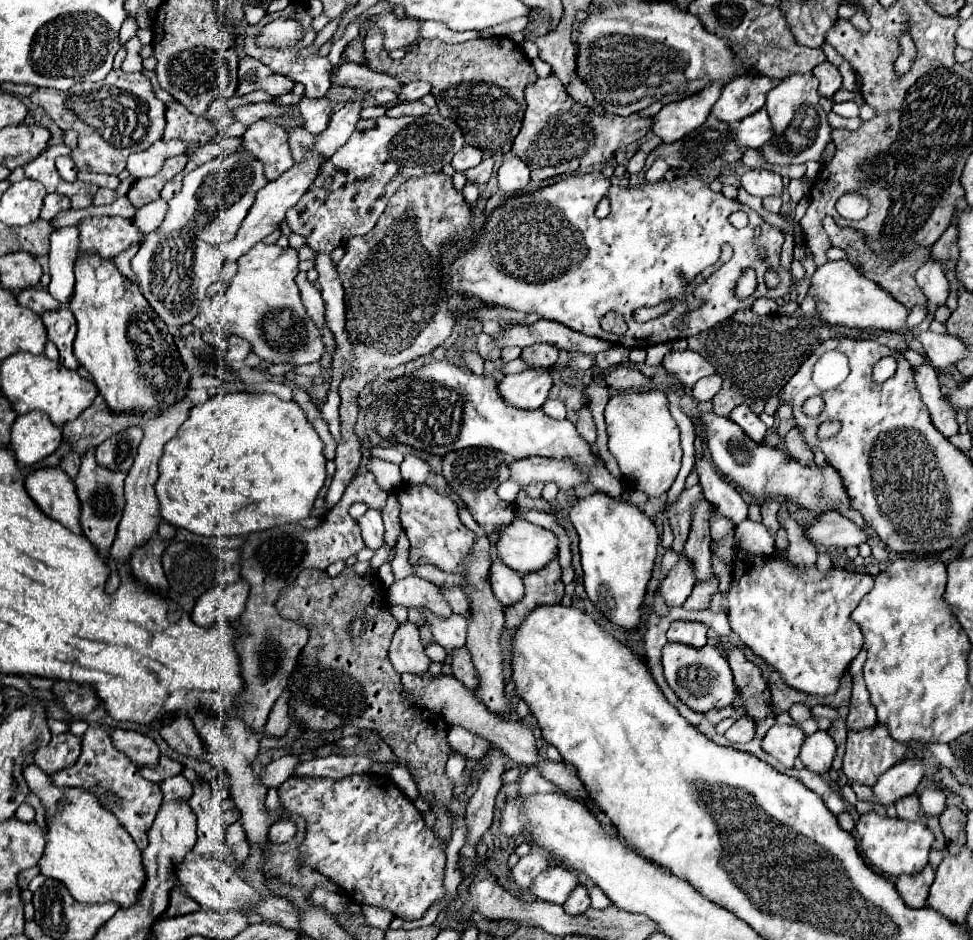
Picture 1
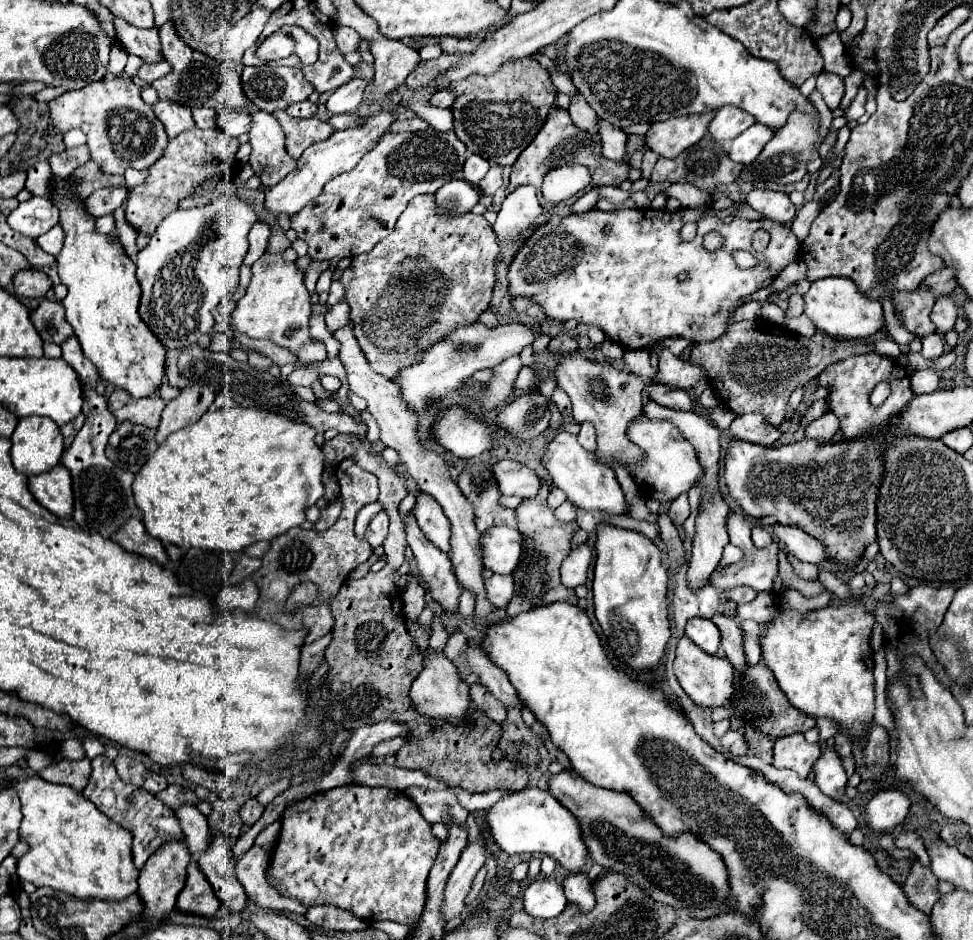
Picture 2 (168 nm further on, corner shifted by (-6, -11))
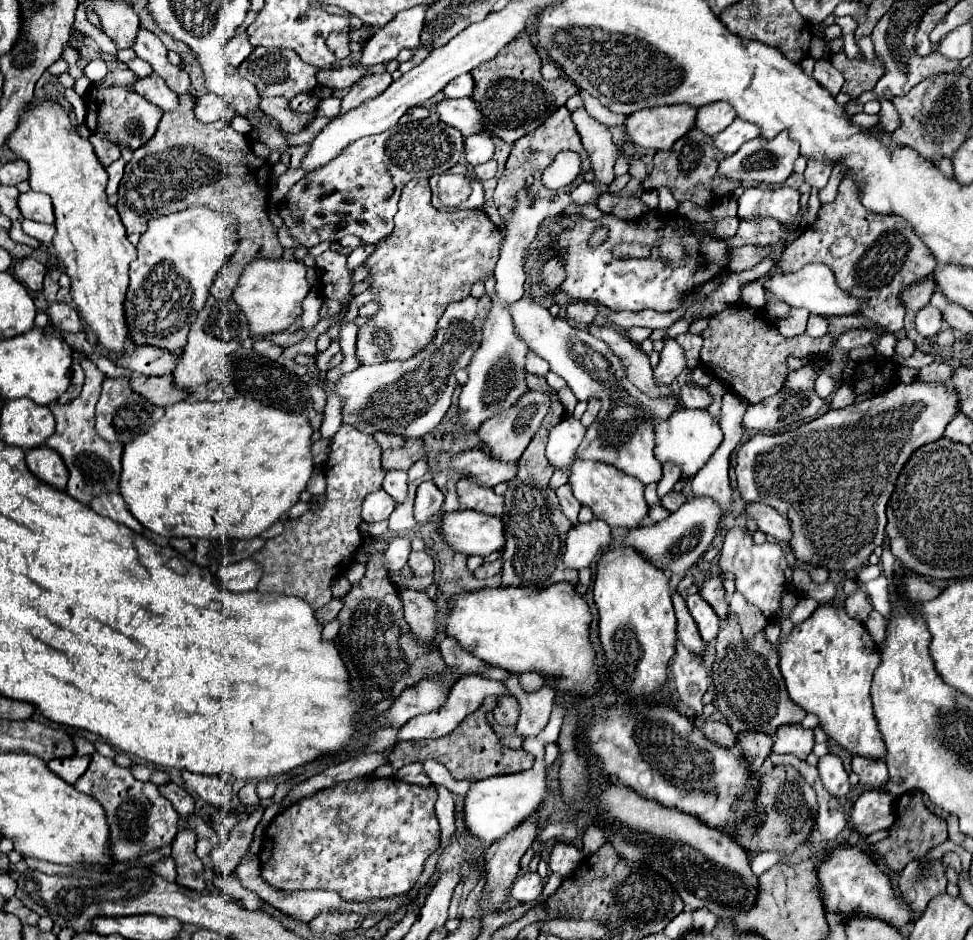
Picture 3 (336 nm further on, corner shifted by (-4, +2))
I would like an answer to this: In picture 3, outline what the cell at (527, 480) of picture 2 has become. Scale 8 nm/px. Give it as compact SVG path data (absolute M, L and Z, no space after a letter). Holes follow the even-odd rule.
M466 450L452 458L452 468L462 476L472 476L478 484L494 488L518 474L518 462L502 462L486 450Z

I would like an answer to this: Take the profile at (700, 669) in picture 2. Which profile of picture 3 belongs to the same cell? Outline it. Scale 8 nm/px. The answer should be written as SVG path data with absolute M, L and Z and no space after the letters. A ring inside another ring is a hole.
M672 594L672 602L674 602L674 612L678 618L678 640L694 654L694 656L704 656L706 654L706 644L702 642L700 634L698 634L698 626L692 620L688 608L686 608L686 600L678 594Z

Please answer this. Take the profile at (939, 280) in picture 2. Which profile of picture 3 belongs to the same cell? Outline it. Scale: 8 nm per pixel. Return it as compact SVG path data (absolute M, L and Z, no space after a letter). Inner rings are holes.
M926 276L918 282L914 282L912 286L908 286L904 292L902 292L902 300L904 300L904 306L918 312L922 306L926 306L930 302L930 296L934 294L936 286L934 286L934 278Z

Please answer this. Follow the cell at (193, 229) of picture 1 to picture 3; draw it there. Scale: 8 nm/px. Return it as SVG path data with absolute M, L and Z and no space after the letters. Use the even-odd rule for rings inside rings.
M190 206L178 214L158 216L148 222L148 230L142 234L138 242L138 258L130 264L130 288L126 294L126 322L130 328L130 336L138 346L150 344L158 348L166 348L174 354L182 352L186 346L186 336L190 324L204 308L206 298L210 294L210 286L218 276L218 270L232 258L238 242L236 242L236 218L230 214L214 212L206 206Z

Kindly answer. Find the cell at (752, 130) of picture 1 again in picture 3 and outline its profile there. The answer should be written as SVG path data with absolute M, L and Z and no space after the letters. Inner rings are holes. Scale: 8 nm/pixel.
M736 118L726 130L722 130L718 136L714 136L714 146L726 154L734 154L734 152L738 152L738 148L744 142L748 142L756 136L760 136L758 126L754 126L742 118Z

